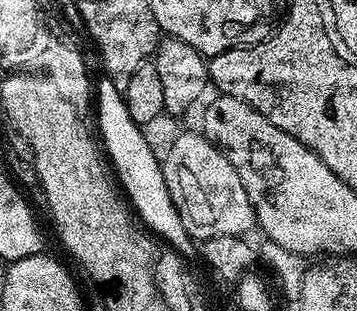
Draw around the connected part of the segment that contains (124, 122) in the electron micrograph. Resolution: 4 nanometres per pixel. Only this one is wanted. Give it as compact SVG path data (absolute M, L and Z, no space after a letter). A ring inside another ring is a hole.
M107 76L95 86L95 110L97 106L97 130L101 132L102 147L113 167L115 176L127 200L132 205L140 223L159 240L184 258L195 252L195 242L183 227L171 194L167 191L166 178L163 176L162 161L155 158L142 134L140 125L131 119L124 100L124 93Z

